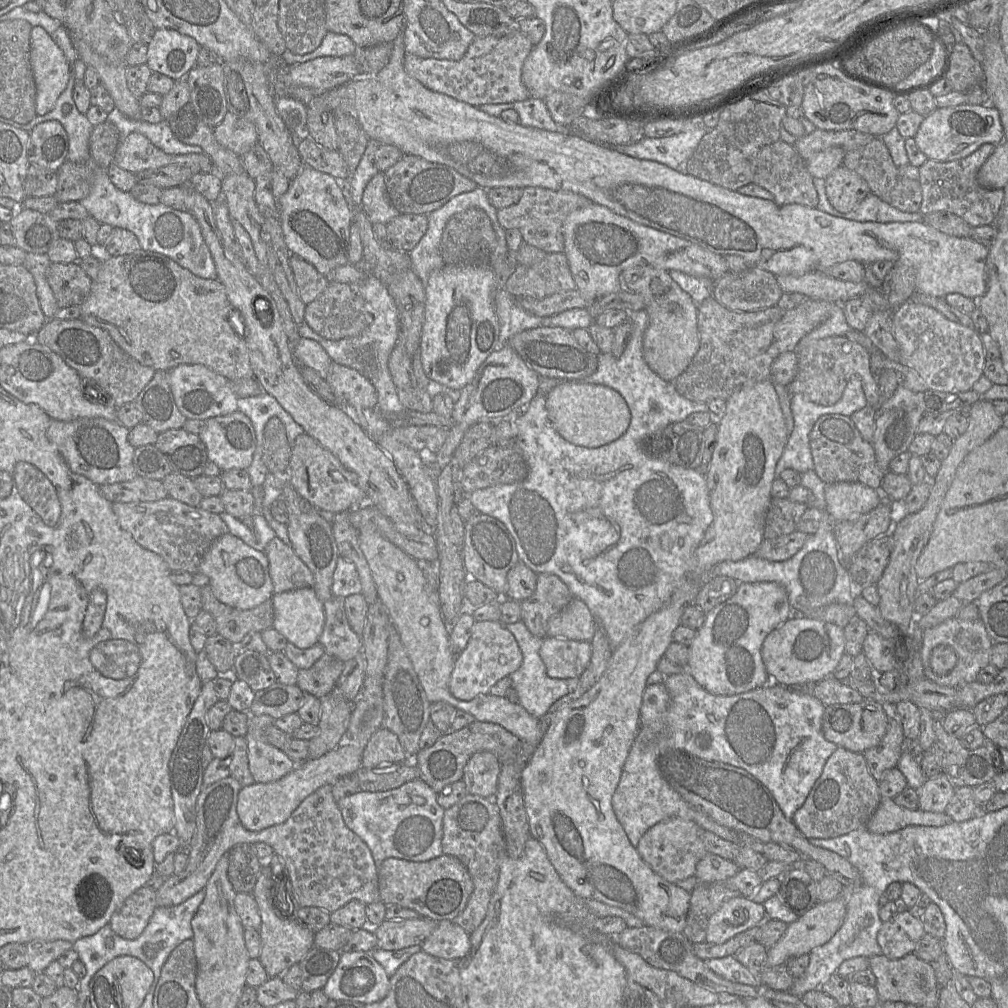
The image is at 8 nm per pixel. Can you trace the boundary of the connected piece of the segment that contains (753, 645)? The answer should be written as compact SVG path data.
M776 582L738 583L735 594L715 606L705 615L703 625L697 630L689 645L686 669L693 679L707 692L714 695L737 695L770 683L761 656L761 646L766 636L792 616L786 590Z

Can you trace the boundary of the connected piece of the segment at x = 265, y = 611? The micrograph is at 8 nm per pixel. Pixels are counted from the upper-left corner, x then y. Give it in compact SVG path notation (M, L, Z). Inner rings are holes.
M209 585L201 587L202 609L209 612L216 621L217 633L234 645L239 645L243 638L250 632L262 632L273 627L274 609L272 600L267 600L259 606L249 609L240 610L223 604L214 596Z

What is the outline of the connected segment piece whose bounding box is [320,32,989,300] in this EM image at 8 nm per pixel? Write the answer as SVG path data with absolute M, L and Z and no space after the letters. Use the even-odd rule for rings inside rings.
M403 32L391 43L391 55L388 63L376 74L357 74L350 81L335 87L331 90L323 92L327 103L330 107L332 98L349 98L351 104L356 112L356 117L367 134L369 139L376 140L380 143L396 146L403 154L409 154L421 157L429 162L442 164L453 168L461 175L474 181L479 187L485 189L497 187L511 187L511 188L525 188L525 187L541 187L555 191L571 191L576 194L583 195L592 203L602 205L612 210L614 213L624 216L632 221L654 228L656 230L674 235L681 239L699 245L700 247L719 254L722 256L737 255L742 257L749 265L749 267L758 267L765 271L772 273L775 276L779 275L801 275L810 271L825 270L837 263L847 260L858 261L862 264L871 264L875 261L888 260L891 262L902 262L911 266L915 271L915 287L916 291L934 297L945 297L950 293L959 293L968 298L978 300L986 291L986 258L989 247L973 240L970 237L955 237L942 233L941 231L919 221L915 222L859 222L839 218L827 214L819 209L803 206L800 204L777 204L774 201L764 200L756 197L746 196L732 191L721 186L712 184L710 182L701 180L689 174L681 173L673 170L668 166L651 160L641 160L630 157L618 152L613 147L590 142L573 134L564 134L562 132L551 132L543 129L523 126L520 123L508 123L503 121L500 117L491 116L465 102L459 101L443 93L435 92L423 86L418 80L409 76L405 71L403 62L405 56L404 37Z

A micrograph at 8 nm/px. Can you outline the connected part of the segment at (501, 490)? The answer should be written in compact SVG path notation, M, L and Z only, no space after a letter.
M645 310L628 312L628 319L633 325L633 332L623 353L618 358L614 357L611 353L599 353L597 370L589 377L580 381L610 387L623 397L630 411L630 423L625 433L611 443L596 448L577 446L566 441L554 429L549 420L548 411L546 409L546 395L561 382L570 380L559 380L540 376L538 391L530 403L522 411L511 412L508 417L505 418L509 420L516 429L517 440L515 445L521 450L528 465L529 473L527 478L521 482L495 485L475 490L468 496L462 493L462 497L467 497L478 513L490 515L505 525L514 539L519 562L523 563L537 575L541 573L550 573L558 576L567 585L572 595L581 599L587 605L596 624L606 633L612 650L619 646L633 628L644 621L649 615L662 608L669 601L676 588L681 585L687 575L693 570L695 549L713 521L709 489L705 475L700 474L696 469L683 468L661 460L652 459L648 457L641 448L641 442L647 436L665 428L669 424L684 421L694 412L708 412L709 409L705 403L693 402L681 396L671 382L663 380L650 369L643 356L643 337L648 314Z

